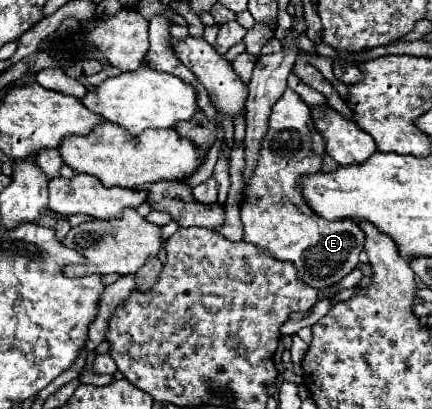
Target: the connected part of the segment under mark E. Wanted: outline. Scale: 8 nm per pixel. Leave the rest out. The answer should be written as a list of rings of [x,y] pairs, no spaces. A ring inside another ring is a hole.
[[[287,87],[281,99],[273,105],[267,137],[263,137],[263,147],[259,151],[259,167],[255,167],[251,183],[247,183],[241,221],[245,227],[243,241],[259,247],[273,259],[291,261],[303,283],[323,289],[339,283],[359,265],[365,233],[351,219],[327,221],[303,203],[297,181],[305,173],[321,171],[321,157],[325,153],[321,135],[315,133],[313,139],[313,131],[309,105]]]

